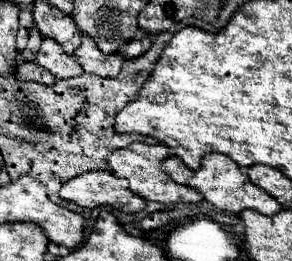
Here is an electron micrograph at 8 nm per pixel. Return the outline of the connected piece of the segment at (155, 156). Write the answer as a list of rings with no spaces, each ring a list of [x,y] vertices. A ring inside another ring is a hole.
[[[133,142],[125,148],[115,150],[109,158],[107,158],[107,170],[111,170],[115,176],[119,178],[127,178],[129,180],[129,188],[131,192],[139,194],[143,200],[155,200],[161,204],[177,204],[177,202],[201,202],[203,194],[199,194],[197,190],[189,188],[189,186],[181,186],[177,182],[173,182],[163,170],[161,164],[163,160],[169,156],[169,150],[161,144],[151,146],[151,144],[143,144],[143,142]]]

